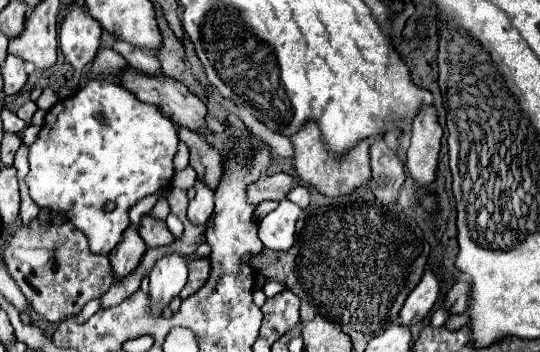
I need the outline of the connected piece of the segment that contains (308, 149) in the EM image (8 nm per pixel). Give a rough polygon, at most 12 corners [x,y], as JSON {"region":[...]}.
{"region":[[314,122],[294,134],[294,168],[324,196],[370,180],[370,140],[340,162]]}

